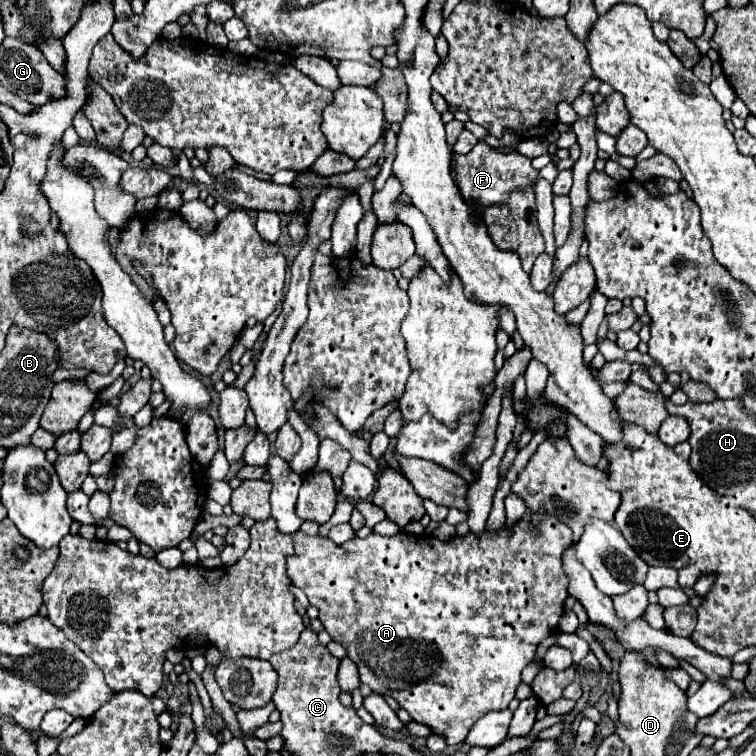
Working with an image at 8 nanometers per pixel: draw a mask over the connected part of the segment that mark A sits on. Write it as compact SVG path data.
M529 513L525 519L517 521L517 525L513 527L513 535L509 535L505 527L501 529L499 535L491 535L489 531L485 533L487 535L483 535L481 539L469 533L465 537L453 537L449 541L441 541L435 537L417 537L407 533L397 533L393 537L371 533L365 539L353 537L351 541L343 545L335 545L331 539L325 539L319 535L309 537L303 531L295 531L291 535L295 553L287 557L287 577L291 579L295 587L303 589L309 603L319 609L319 621L323 623L331 639L341 643L347 649L347 657L359 667L361 683L369 685L373 693L391 695L413 717L413 721L427 725L435 735L441 735L447 741L447 745L463 743L469 729L475 725L477 719L481 719L489 711L499 711L509 705L509 701L515 697L515 689L521 683L523 667L529 665L529 661L533 659L541 639L551 635L553 629L557 629L557 623L563 615L563 603L567 599L565 575L561 575L561 551L573 545L569 527L565 527L563 523L557 523L557 519L549 515Z

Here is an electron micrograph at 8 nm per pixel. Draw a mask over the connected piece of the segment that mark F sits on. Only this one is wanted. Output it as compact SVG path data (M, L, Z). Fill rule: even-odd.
M481 141L467 155L455 153L453 157L455 157L453 177L459 179L461 195L465 197L467 205L473 209L475 215L479 215L479 209L485 209L493 203L503 203L509 197L509 193L517 187L533 187L535 177L539 175L539 171L531 167L531 159L519 155L517 151L499 153Z

